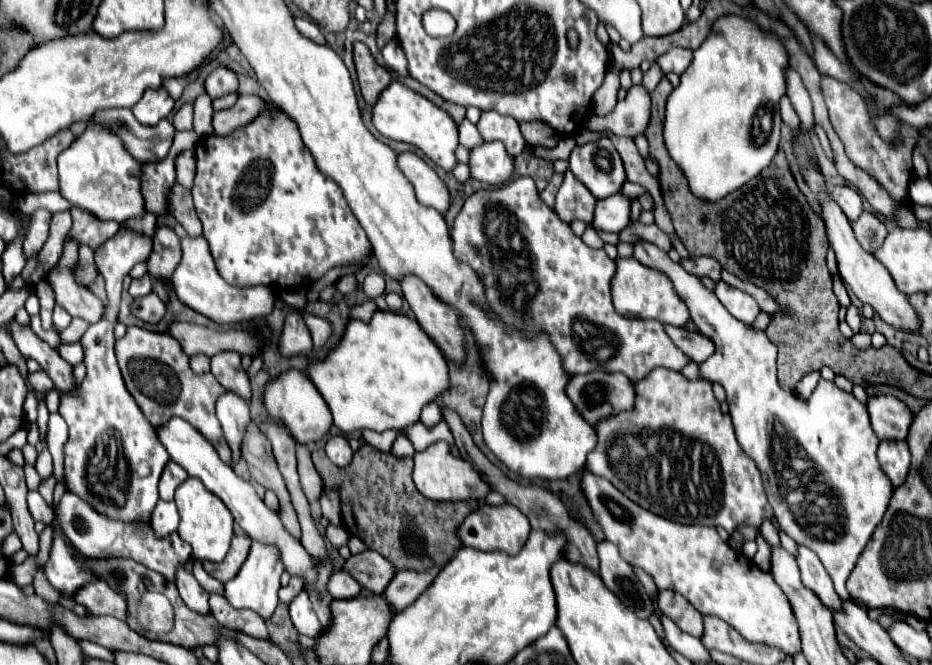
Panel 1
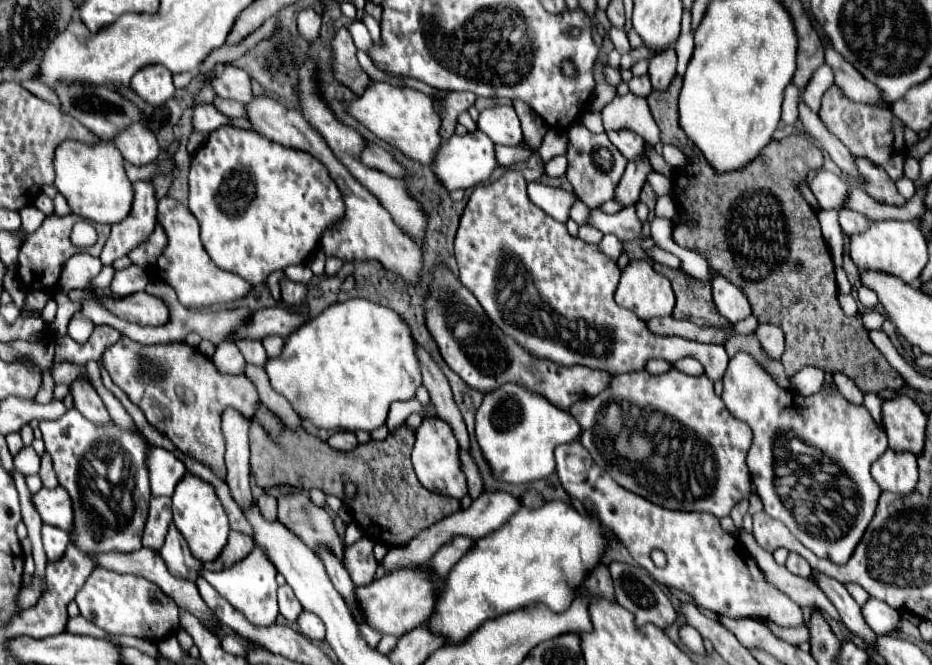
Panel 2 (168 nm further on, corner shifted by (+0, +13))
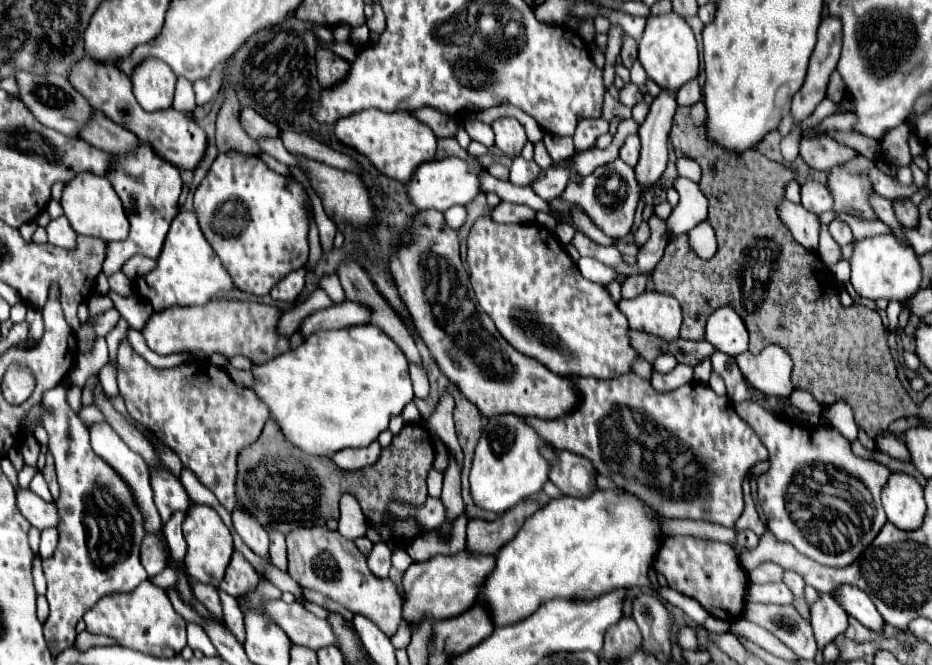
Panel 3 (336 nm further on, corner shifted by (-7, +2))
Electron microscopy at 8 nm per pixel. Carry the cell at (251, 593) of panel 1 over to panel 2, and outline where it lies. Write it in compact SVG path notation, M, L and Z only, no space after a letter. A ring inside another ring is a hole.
M252 549L250 555L246 555L246 559L234 563L228 569L222 571L208 571L202 569L202 577L226 599L230 601L238 611L242 611L246 615L246 619L250 619L250 623L254 625L272 625L278 617L278 601L276 581L277 571L274 565L266 559L266 555L262 553L262 549Z

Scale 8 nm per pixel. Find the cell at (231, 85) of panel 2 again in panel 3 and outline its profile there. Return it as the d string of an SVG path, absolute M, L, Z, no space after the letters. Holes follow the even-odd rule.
M241 110L241 126L253 140L279 136L279 128L261 118L261 114L257 114L255 110Z

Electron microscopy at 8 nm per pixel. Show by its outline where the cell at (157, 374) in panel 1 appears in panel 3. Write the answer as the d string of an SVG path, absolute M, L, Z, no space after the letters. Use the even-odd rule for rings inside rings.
M121 340L117 364L119 392L125 398L129 416L147 426L171 450L177 450L183 466L217 496L227 512L233 512L237 454L259 438L263 424L269 418L269 410L257 402L251 388L235 384L227 372L209 362L199 360L177 368L157 370L147 364L127 340Z

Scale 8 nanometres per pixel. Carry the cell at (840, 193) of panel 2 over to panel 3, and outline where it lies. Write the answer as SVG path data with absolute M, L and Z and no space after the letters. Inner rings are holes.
M805 182L801 184L801 204L813 214L821 214L833 208L833 198L829 198L829 192L819 182Z

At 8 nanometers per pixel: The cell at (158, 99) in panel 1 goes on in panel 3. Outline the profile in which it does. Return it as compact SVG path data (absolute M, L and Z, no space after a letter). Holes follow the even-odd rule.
M143 58L131 76L133 94L145 110L167 110L173 104L177 76L165 62L157 58Z

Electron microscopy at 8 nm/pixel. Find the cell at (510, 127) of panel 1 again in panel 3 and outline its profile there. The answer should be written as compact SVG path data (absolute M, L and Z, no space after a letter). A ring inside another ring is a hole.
M509 116L495 120L491 126L495 132L495 146L507 156L519 156L521 148L527 142L523 126L515 118L509 118Z

